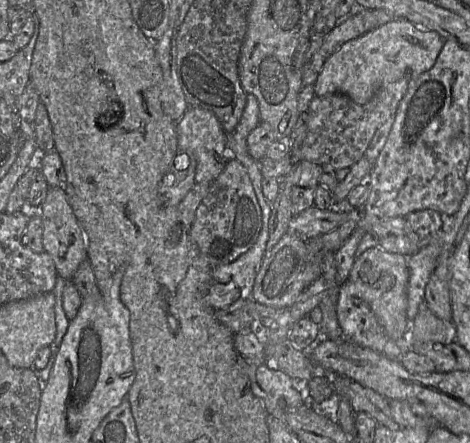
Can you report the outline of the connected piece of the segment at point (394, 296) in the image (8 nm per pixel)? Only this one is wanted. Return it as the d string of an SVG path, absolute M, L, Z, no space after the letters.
M379 246L367 249L357 257L349 280L355 286L355 295L369 304L387 335L393 340L402 339L414 321L409 320L407 315L409 282L407 257L387 252Z

